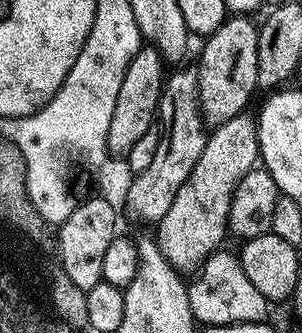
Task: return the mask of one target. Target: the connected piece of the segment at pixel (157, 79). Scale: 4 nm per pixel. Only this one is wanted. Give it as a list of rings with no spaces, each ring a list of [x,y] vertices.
[[[152,44],[140,45],[139,50],[129,60],[129,68],[125,72],[125,80],[121,80],[121,89],[117,92],[117,104],[113,108],[113,120],[109,120],[109,136],[107,149],[113,155],[126,156],[129,148],[145,136],[153,128],[151,122],[155,118],[155,109],[165,98],[165,59],[158,47]]]

